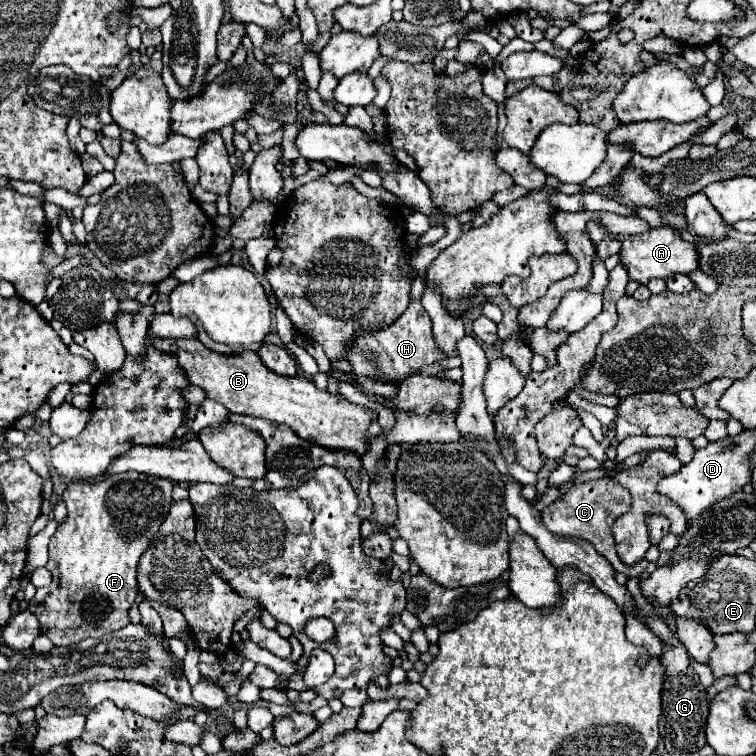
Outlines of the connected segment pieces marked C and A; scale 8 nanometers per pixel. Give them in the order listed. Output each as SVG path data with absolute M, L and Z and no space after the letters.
M600 478L600 480L590 480L590 482L582 482L582 484L572 486L568 490L568 494L564 494L556 502L552 502L542 512L542 522L546 524L546 528L550 532L556 532L560 536L574 536L574 538L588 540L614 566L614 570L626 574L628 578L636 578L648 566L648 562L640 560L630 566L620 562L616 548L614 548L612 532L610 532L610 524L614 522L614 518L620 516L624 510L628 510L628 506L630 506L628 492L618 482L612 482L612 478Z
M664 226L664 228L652 228L644 234L622 234L618 236L618 240L622 242L622 250L620 250L620 262L626 266L630 280L636 280L640 284L648 284L648 280L652 278L668 278L676 272L680 274L688 274L692 270L700 268L700 254L698 254L698 246L692 242L686 242L674 228Z

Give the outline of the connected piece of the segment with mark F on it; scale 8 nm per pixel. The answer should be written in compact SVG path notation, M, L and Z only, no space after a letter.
M122 472L110 474L102 480L72 482L62 500L68 508L66 522L50 540L50 558L46 568L52 574L52 584L38 588L36 596L30 600L28 610L40 620L42 632L52 640L54 646L72 646L84 638L102 638L104 634L116 632L130 624L128 608L136 602L136 564L142 552L152 542L160 524L166 520L168 508L172 504L172 482L166 478L156 478L148 474Z

